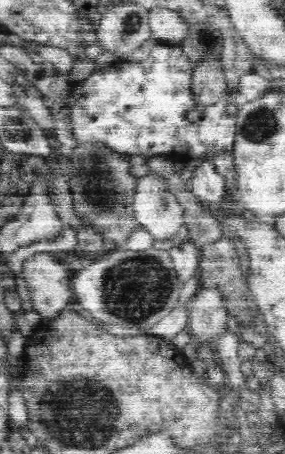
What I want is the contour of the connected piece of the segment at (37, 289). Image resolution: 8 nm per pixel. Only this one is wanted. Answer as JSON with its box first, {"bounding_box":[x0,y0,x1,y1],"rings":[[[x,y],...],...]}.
{"bounding_box":[22,253,74,321],"rings":[[[34,253],[22,259],[22,282],[26,283],[33,309],[44,321],[56,319],[74,301],[71,270],[58,255]]]}

